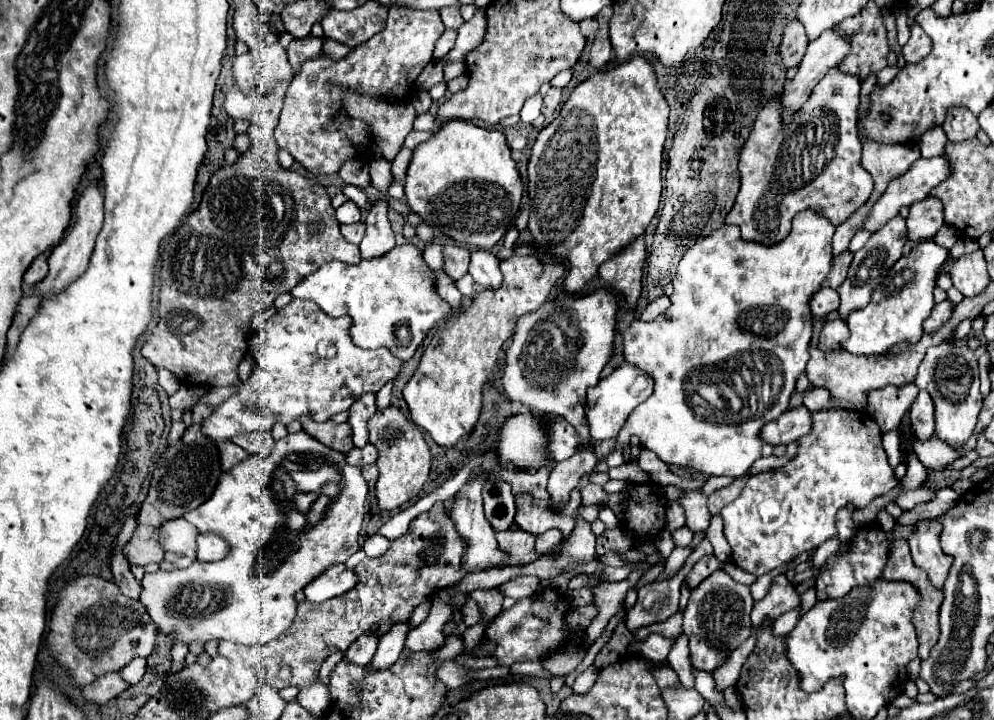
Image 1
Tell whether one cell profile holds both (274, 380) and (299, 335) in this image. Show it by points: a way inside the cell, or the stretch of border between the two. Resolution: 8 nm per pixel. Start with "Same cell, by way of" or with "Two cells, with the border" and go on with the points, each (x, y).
Same cell, by way of (278, 382)

